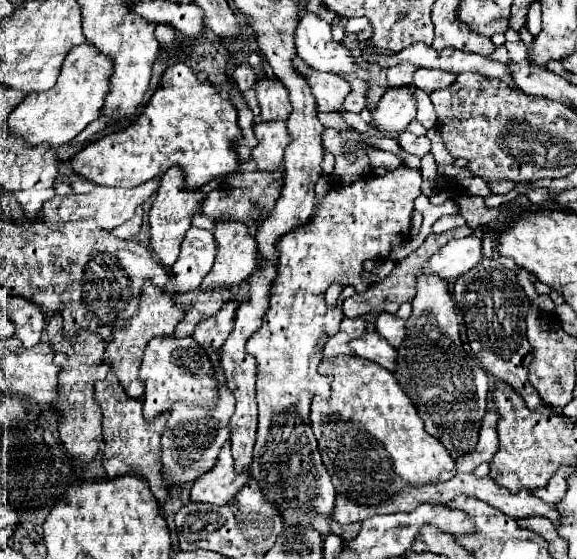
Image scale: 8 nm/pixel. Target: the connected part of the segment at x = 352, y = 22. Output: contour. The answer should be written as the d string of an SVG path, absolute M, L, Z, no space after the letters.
M359 17L359 18L351 18L348 20L345 31L346 33L354 33L356 31L362 31L368 27L370 27L371 24L369 23L369 20L366 17Z

